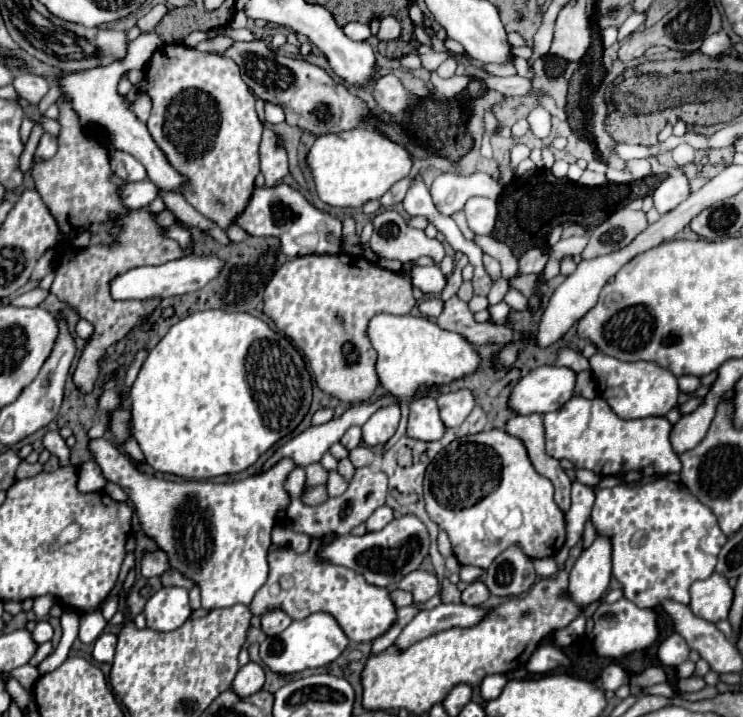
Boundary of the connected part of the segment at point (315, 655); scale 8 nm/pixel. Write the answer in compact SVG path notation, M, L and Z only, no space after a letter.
M317 612L305 620L291 622L289 628L283 630L279 636L267 638L261 644L261 660L277 674L295 674L307 668L321 668L331 664L341 656L347 644L349 644L349 638L341 630L339 622L327 612Z

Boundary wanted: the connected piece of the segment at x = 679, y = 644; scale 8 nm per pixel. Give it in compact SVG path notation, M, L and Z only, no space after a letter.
M677 632L667 636L657 650L657 658L661 660L663 666L679 666L681 662L687 660L687 656L689 656L689 646Z

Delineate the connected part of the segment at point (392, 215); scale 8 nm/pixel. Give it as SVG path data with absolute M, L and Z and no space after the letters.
M381 210L373 218L375 230L371 236L371 248L389 260L417 262L421 256L431 256L441 262L445 256L443 244L437 238L427 238L423 230L411 228L397 210Z

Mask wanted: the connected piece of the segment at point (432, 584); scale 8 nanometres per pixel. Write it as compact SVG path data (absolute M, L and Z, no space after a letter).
M413 570L409 572L407 576L403 576L399 582L397 582L397 588L399 590L407 590L413 594L415 602L427 602L431 596L437 594L439 590L439 584L437 584L437 578L431 574L431 572L425 572L425 570Z

